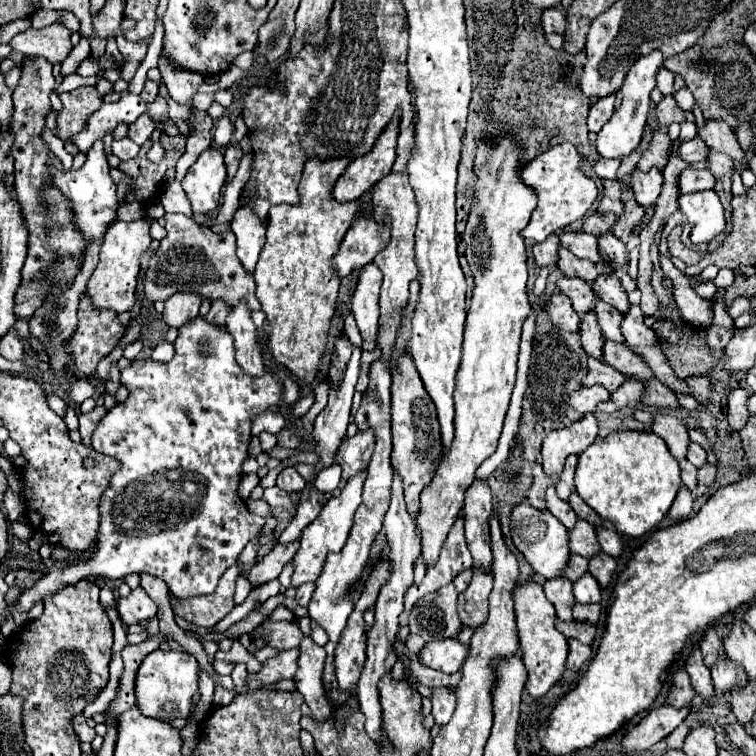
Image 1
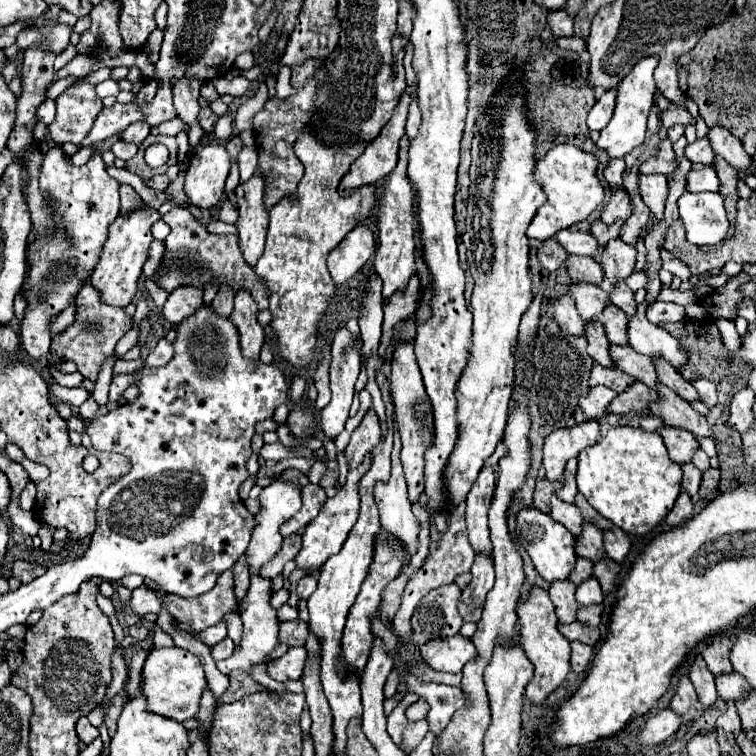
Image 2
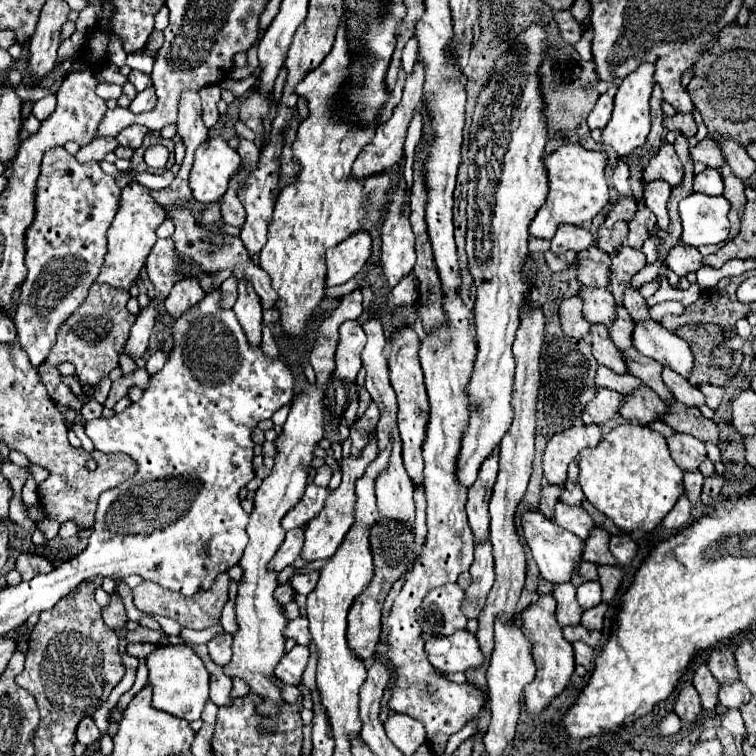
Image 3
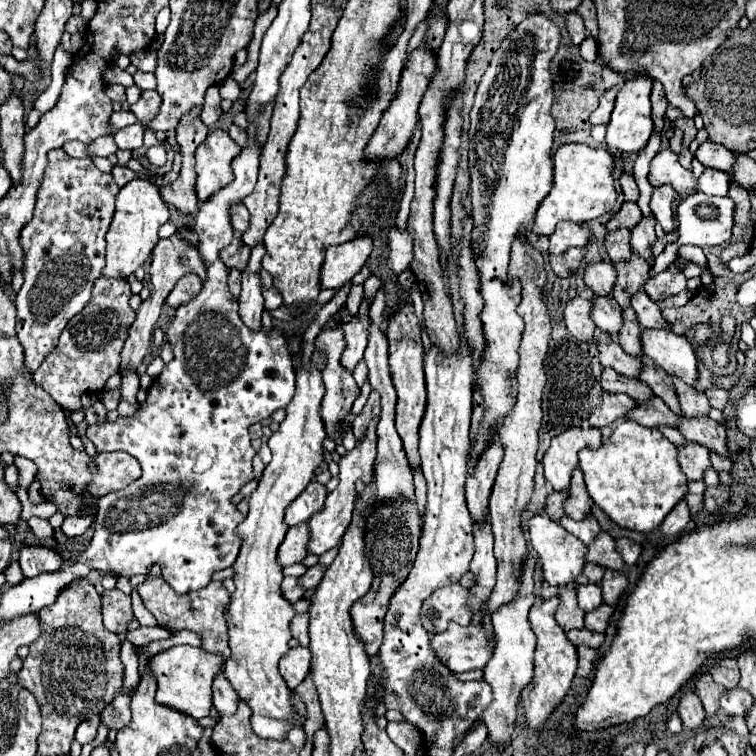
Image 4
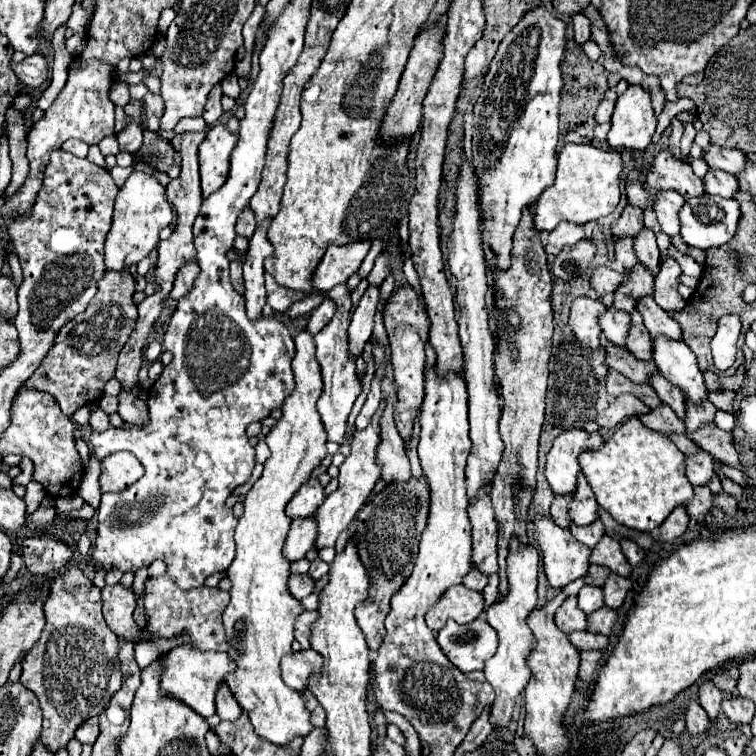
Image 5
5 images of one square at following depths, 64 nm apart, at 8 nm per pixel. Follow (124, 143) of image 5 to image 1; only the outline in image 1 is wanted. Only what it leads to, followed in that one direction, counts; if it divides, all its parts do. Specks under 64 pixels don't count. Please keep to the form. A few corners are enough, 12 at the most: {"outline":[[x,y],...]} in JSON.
{"outline":[[150,116],[130,124],[128,138],[142,146],[154,132]]}

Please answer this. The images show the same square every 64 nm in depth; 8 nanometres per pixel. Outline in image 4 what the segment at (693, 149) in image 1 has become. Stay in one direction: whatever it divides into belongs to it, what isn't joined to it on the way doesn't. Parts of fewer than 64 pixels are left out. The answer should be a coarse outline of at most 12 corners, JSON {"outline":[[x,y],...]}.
{"outline":[[706,140],[696,158],[714,170],[732,172],[736,154]]}

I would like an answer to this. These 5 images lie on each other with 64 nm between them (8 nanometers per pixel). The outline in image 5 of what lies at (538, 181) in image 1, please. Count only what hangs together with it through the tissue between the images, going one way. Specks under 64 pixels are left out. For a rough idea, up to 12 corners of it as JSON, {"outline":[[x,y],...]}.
{"outline":[[566,144],[534,206],[538,230],[586,224],[620,202],[620,152]]}

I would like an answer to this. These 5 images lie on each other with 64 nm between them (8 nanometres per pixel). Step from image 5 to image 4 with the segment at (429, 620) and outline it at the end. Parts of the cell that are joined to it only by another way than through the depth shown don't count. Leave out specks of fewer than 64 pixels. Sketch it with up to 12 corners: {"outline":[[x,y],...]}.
{"outline":[[450,584],[422,606],[430,634],[468,626],[470,590]]}

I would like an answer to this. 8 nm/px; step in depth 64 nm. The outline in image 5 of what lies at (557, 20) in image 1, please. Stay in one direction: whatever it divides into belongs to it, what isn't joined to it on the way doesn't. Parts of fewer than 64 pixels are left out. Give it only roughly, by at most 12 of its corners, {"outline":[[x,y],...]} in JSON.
{"outline":[[584,14],[574,20],[574,38],[582,46],[592,38],[592,22]]}

